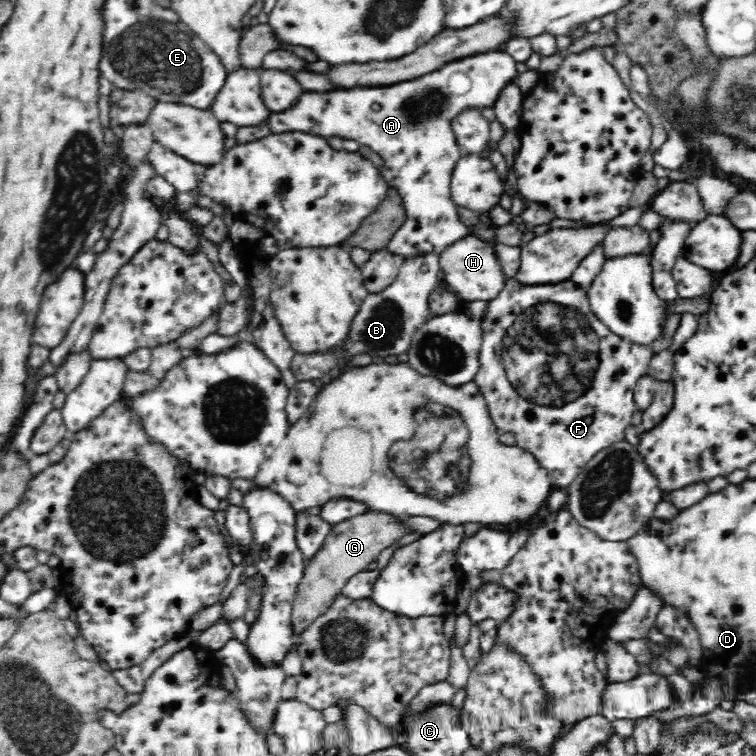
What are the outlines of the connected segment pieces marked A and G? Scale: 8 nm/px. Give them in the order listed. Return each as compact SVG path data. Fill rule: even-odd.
M504 50L486 51L448 62L436 72L396 86L358 86L352 90L326 92L324 98L306 94L292 114L282 118L272 116L268 129L275 135L302 132L327 138L340 136L378 152L384 161L382 177L399 193L406 212L406 221L388 241L386 249L402 261L425 254L439 255L471 233L470 228L460 222L456 203L451 198L451 175L464 152L456 145L450 118L468 106L494 107L502 87L517 78L516 63ZM316 110L318 122L310 122L308 116L316 114Z
M366 512L356 518L350 518L332 526L326 542L316 556L307 561L305 576L298 585L290 614L290 624L293 629L295 642L302 638L302 634L310 625L322 616L341 593L342 587L359 572L366 571L368 564L374 562L376 556L392 546L404 534L412 533L405 522L406 515L384 514L384 512Z

